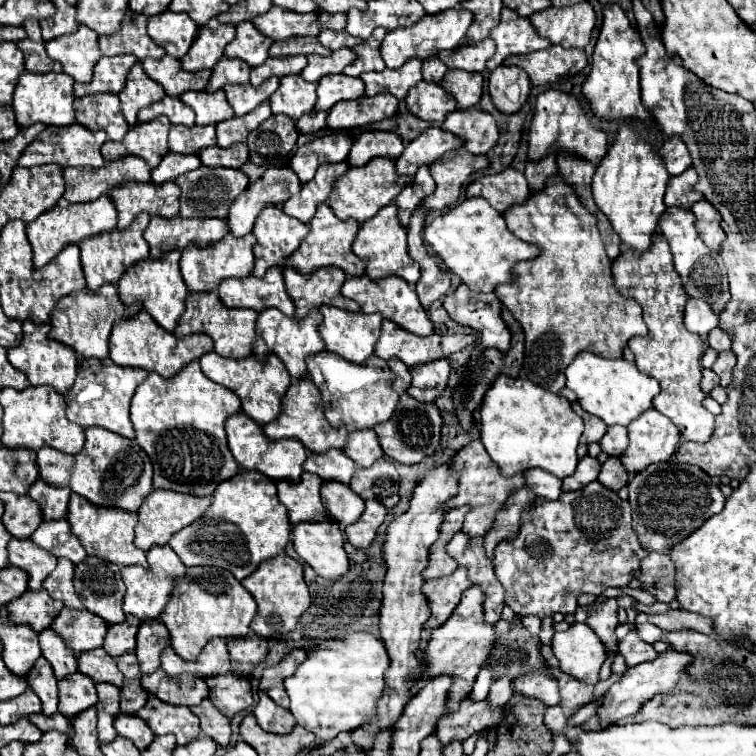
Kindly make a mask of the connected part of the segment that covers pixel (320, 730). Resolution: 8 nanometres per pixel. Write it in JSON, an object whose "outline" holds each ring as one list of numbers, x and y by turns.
{"outline":[[350,633,342,641,328,639,320,645,316,653,306,657,306,661,298,667,298,671,286,679,284,687,290,697,290,711,298,725,312,731,318,739,334,739,340,731,354,731,376,717,376,703,384,691,384,673,390,665,388,651,384,643,368,633]]}

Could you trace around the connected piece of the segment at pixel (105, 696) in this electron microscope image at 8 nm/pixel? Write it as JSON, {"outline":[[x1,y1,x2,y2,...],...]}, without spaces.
{"outline":[[98,683,98,703,96,703,96,711,98,711,98,739,100,743,110,743,118,737,116,729,114,729,114,719,118,717,120,709,120,689,110,685,110,683]]}

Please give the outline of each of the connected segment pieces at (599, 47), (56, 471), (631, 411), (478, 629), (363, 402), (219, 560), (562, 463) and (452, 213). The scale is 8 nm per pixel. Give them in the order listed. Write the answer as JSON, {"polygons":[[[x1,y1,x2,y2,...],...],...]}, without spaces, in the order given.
{"polygons":[[[604,5,604,21,600,27,600,35,592,53,592,69,582,85,584,97,590,101,592,111,604,119,650,119,650,111,646,111,640,99,640,79,638,67,634,63,646,51,640,33,628,21,624,9,620,5]],[[90,427,84,431,86,443,78,455,62,455,50,447,42,447,36,453,36,463,40,479,52,487,68,487,80,497,88,499,98,507,116,507,128,513,136,513,144,497,152,493,152,473,150,459,132,439,122,439,112,431]],[[580,351,566,367,566,387,578,395,584,411,600,417,606,425,628,425,638,415,652,407,652,399,660,393,660,385,654,377,644,375,636,363,620,359,600,357,592,351]],[[472,585,470,589,466,589,460,605,454,609,454,615,450,615,450,619,442,627,432,631,432,639,426,649,428,671,424,675,426,677,450,675,454,679,454,683,450,687,452,701,462,701,470,695,476,675,482,669,482,665,486,663,486,659,496,643,494,625,484,621,484,607,482,605,484,605,484,591,478,585]],[[322,351,314,355,314,361,318,363,326,379,330,395,326,395,324,391,324,409,326,409,326,419,334,429,338,427,346,427,348,431,374,429,378,423,384,423,392,417,400,395,406,393,410,387,410,371,400,359,390,359,390,361,380,359,380,367,374,367,370,363,356,365,350,363,348,359,342,359,340,355]],[[238,471,234,479,226,479,226,483,218,485,206,515,174,535,168,545,186,567,220,567,242,581,252,575,262,561,280,555,288,543,288,537,290,523,286,507,278,501,276,483,266,479,266,475,258,475,258,471]],[[500,375,484,395,484,407,482,407,482,443,490,455,490,459,500,467,502,475,510,477,518,471,542,467,560,479,574,473,578,463,578,441,582,435,584,423,582,419,572,411,570,401,562,395,550,393,548,389,534,385,532,381,522,378,510,378]],[[468,197,446,213,436,215,424,229,424,241,442,257,448,271,456,273,476,293,492,293,498,285,514,281,514,265,540,253,538,245,514,237,502,213,482,197]]]}

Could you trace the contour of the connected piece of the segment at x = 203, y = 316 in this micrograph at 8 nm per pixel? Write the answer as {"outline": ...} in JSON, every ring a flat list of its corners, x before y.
{"outline":[[188,293,186,311,184,311,182,319,178,321,178,327,176,327,174,335,178,335,182,339,182,337,188,337,192,333,204,333,204,335,212,337,216,353,220,357,246,359,246,357,254,355,256,319,258,319,256,311,226,311,216,293,214,295,210,295,210,293,202,293,202,295]]}

